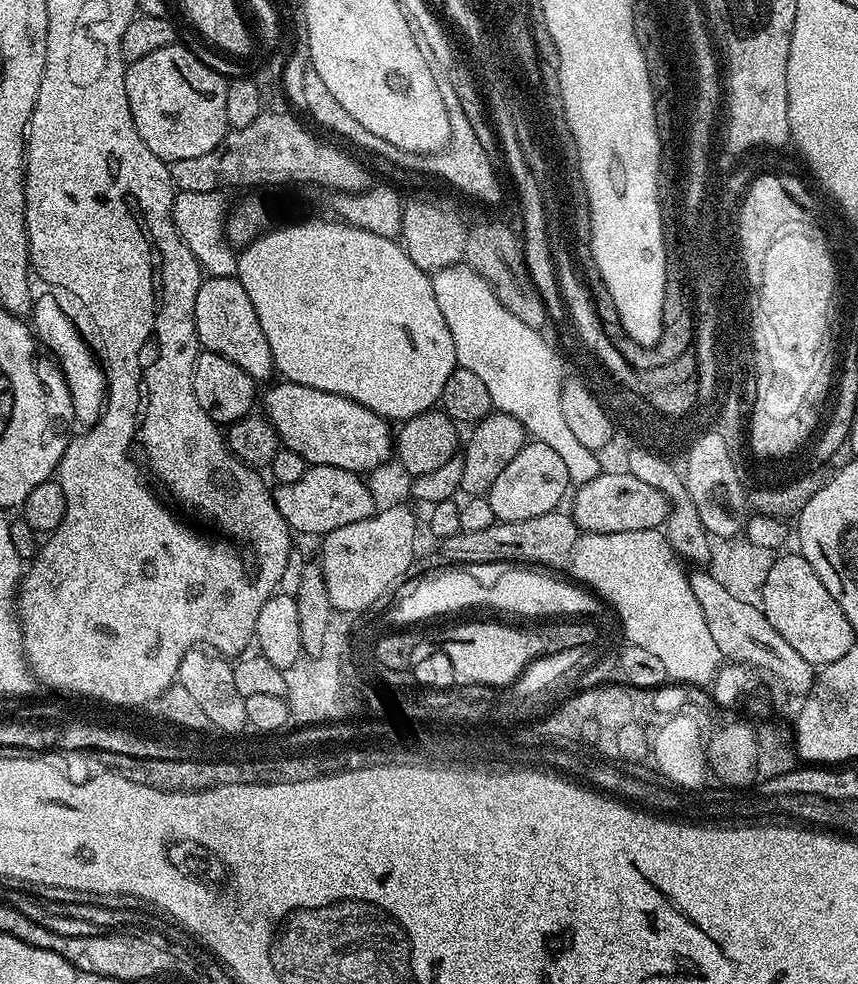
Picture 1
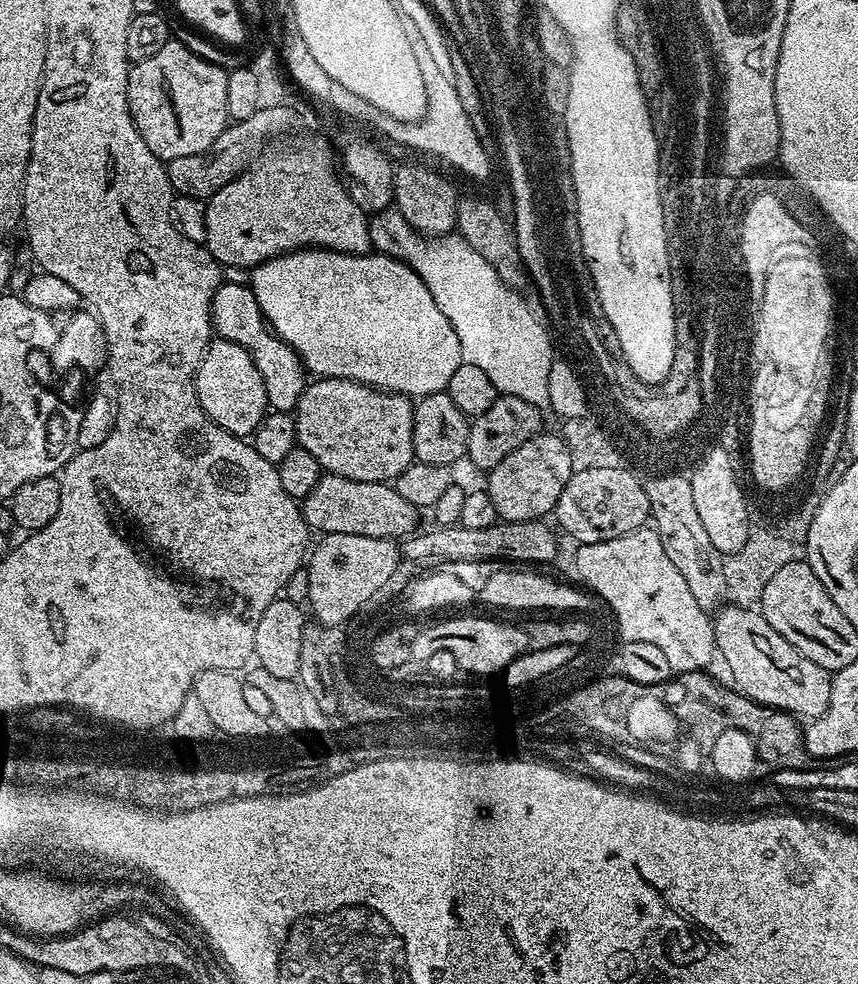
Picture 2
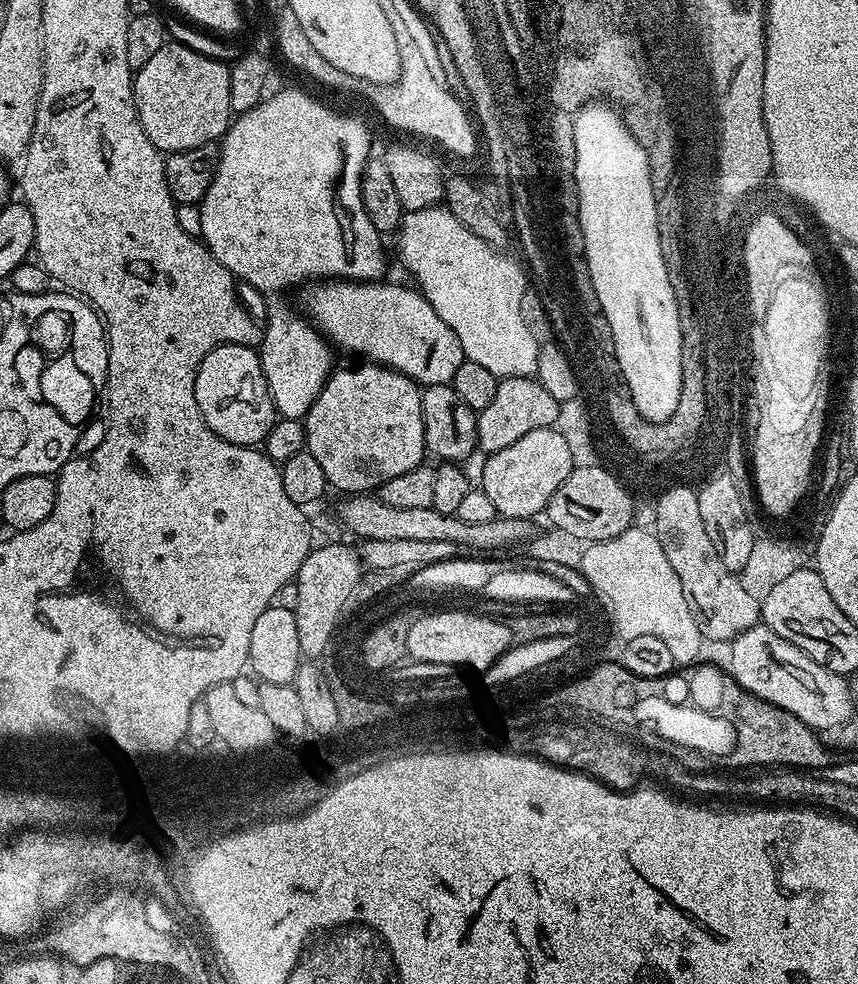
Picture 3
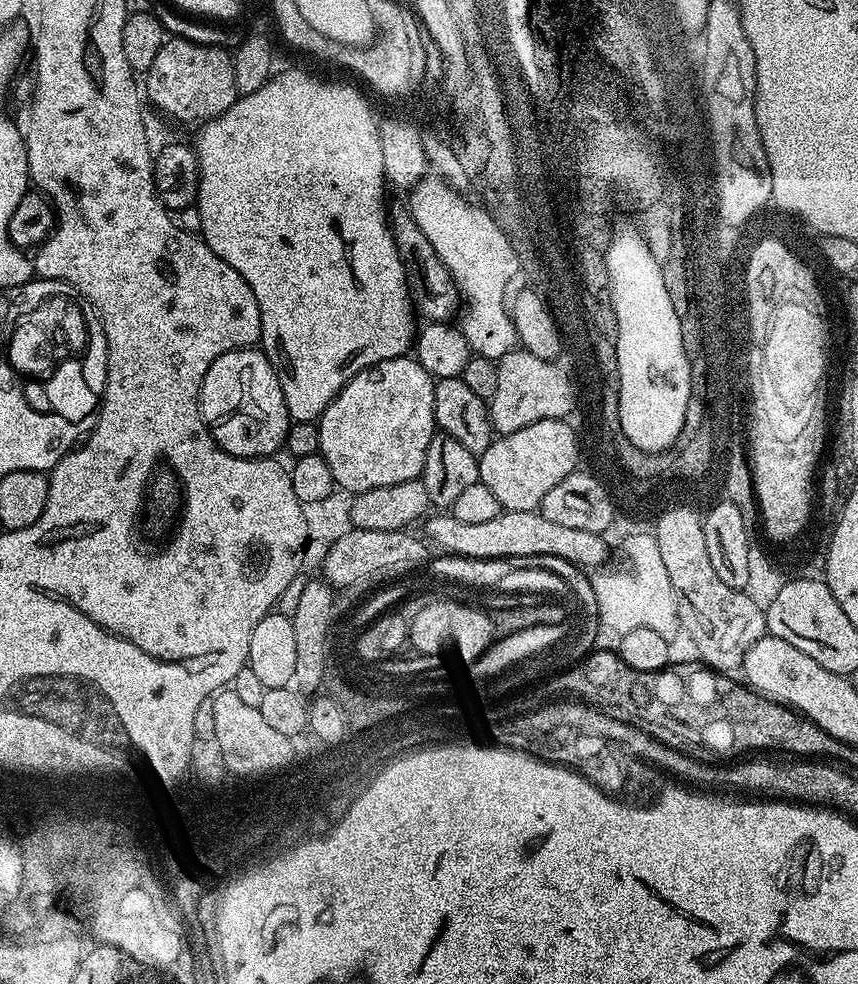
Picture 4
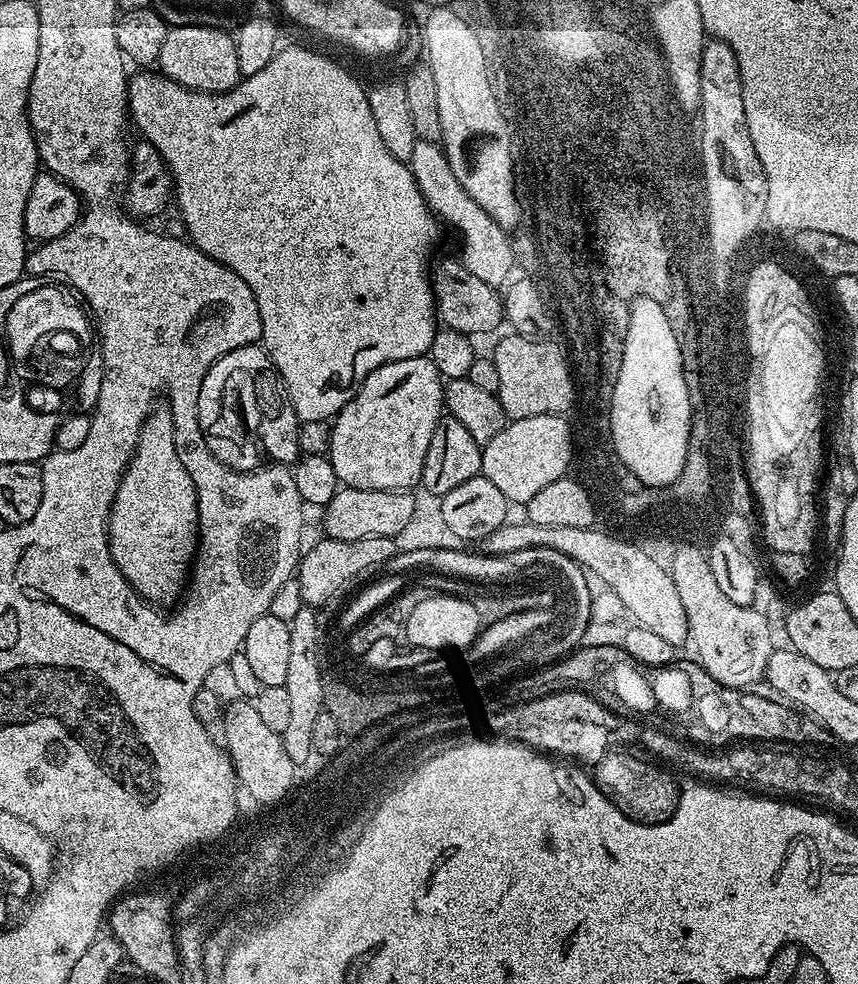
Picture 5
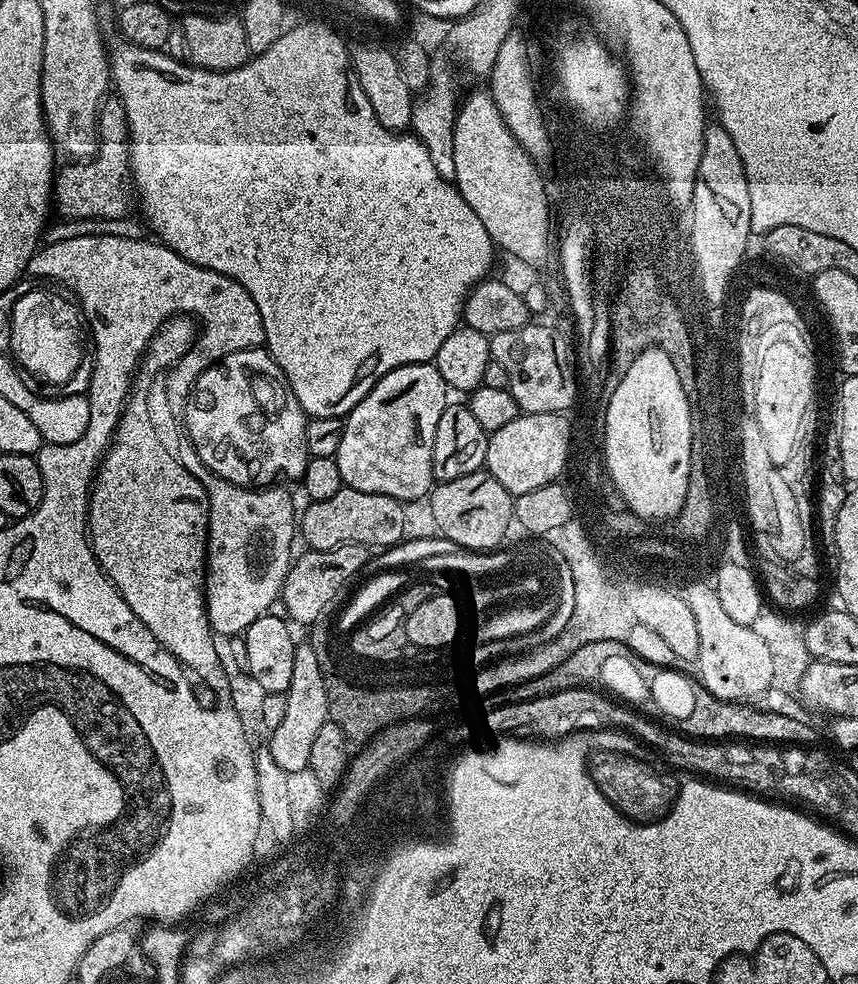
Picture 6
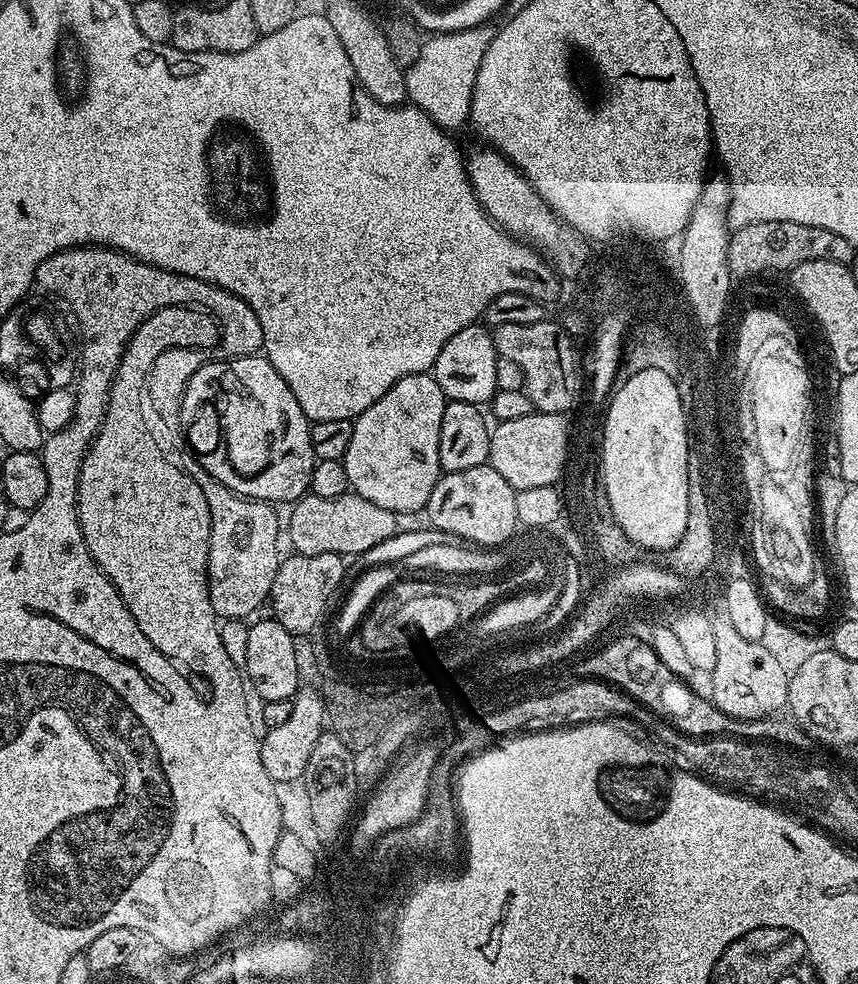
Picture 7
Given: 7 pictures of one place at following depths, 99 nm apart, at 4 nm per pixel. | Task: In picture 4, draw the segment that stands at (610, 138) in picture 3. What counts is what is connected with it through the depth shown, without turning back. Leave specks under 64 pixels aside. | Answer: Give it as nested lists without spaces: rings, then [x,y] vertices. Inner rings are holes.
[[[620,232],[612,243],[612,256],[606,257],[612,268],[614,285],[614,310],[620,312],[620,360],[619,373],[626,382],[623,394],[626,429],[630,439],[643,449],[665,448],[676,437],[683,415],[683,401],[688,400],[688,364],[684,364],[684,348],[680,348],[680,328],[676,328],[676,313],[668,304],[668,292],[660,284],[660,272],[652,264],[652,256],[644,252],[644,244],[636,240],[636,232]]]

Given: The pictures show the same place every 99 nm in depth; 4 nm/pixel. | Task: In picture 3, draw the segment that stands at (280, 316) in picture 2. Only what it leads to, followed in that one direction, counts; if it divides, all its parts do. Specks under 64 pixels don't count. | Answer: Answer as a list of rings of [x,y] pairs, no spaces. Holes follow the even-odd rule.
[[[350,280],[309,283],[303,289],[303,311],[329,345],[337,344],[342,351],[360,356],[356,358],[393,368],[421,386],[451,384],[454,370],[458,370],[465,359],[462,342],[458,342],[454,330],[438,318],[423,292],[415,287],[384,283]]]

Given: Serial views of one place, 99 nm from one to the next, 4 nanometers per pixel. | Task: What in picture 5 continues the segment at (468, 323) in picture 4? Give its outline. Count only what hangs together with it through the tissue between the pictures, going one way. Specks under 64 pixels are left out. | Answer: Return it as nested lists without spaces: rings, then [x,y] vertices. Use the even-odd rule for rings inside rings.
[[[417,139],[414,154],[406,161],[408,168],[414,174],[418,190],[428,204],[428,209],[436,215],[437,221],[449,224],[460,235],[459,259],[466,270],[474,274],[474,278],[482,278],[482,282],[500,286],[513,275],[512,244],[508,241],[509,233],[466,194],[462,182],[454,178],[454,170],[450,170],[450,162],[446,158],[443,147],[431,140]]]

